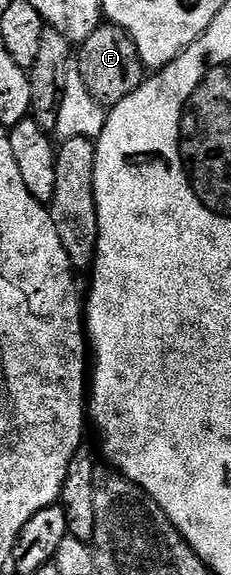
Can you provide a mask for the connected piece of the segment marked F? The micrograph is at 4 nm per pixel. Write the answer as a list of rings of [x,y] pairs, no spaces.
[[[102,24],[90,32],[85,42],[79,43],[78,72],[88,91],[108,108],[126,100],[126,96],[137,90],[146,77],[146,67],[134,40],[122,27],[111,24]]]

